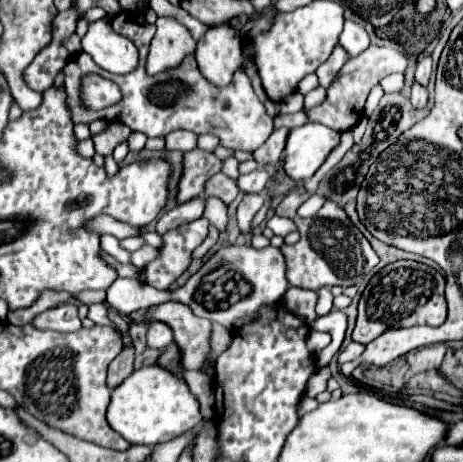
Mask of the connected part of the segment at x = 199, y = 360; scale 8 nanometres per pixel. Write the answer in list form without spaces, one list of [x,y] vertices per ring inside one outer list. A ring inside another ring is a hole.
[[[165,302],[165,304],[159,304],[159,306],[151,306],[147,310],[139,310],[135,314],[131,314],[133,322],[145,322],[145,318],[151,320],[161,320],[161,322],[167,322],[171,328],[173,328],[173,334],[175,334],[175,342],[177,346],[181,348],[181,354],[183,354],[183,366],[187,370],[205,370],[209,374],[209,378],[215,376],[215,358],[211,358],[211,346],[209,346],[209,338],[211,338],[211,320],[207,318],[199,318],[193,314],[193,310],[181,302]]]

